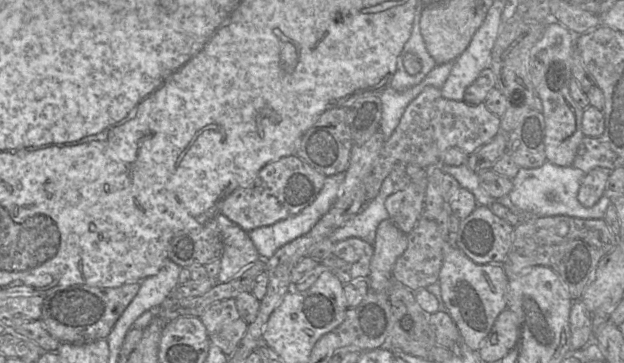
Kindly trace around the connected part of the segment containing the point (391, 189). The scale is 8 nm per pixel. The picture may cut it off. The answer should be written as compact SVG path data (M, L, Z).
M387 177L380 188L379 194L371 203L363 211L333 231L329 238L337 243L347 238L357 237L373 245L378 225L383 220L389 219L385 201L395 192L395 183Z

